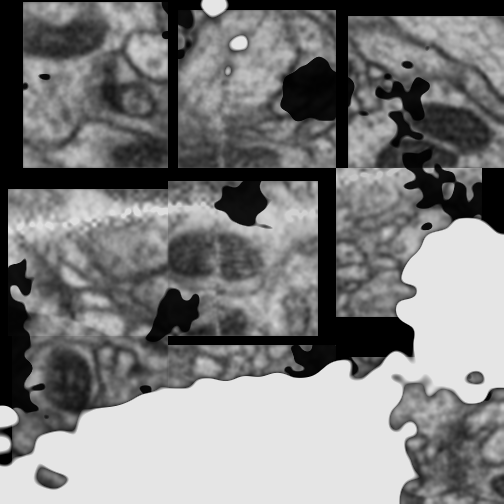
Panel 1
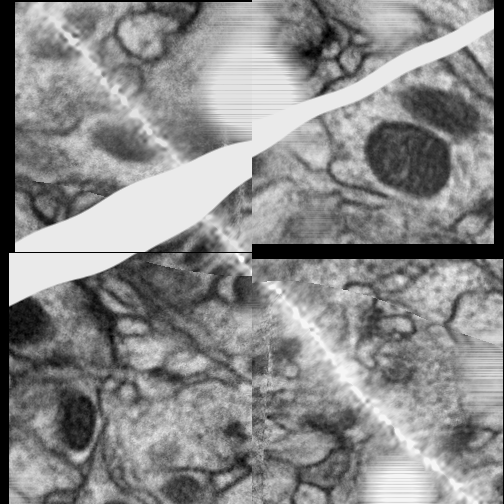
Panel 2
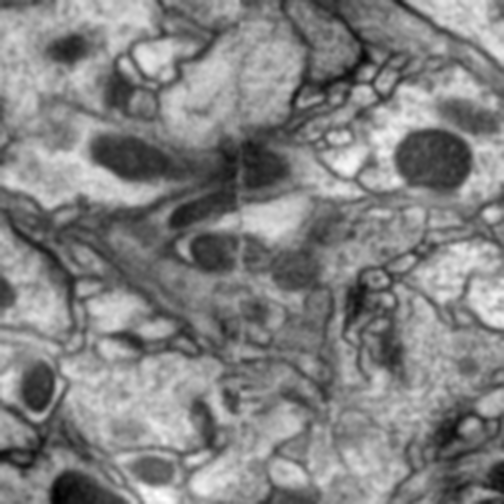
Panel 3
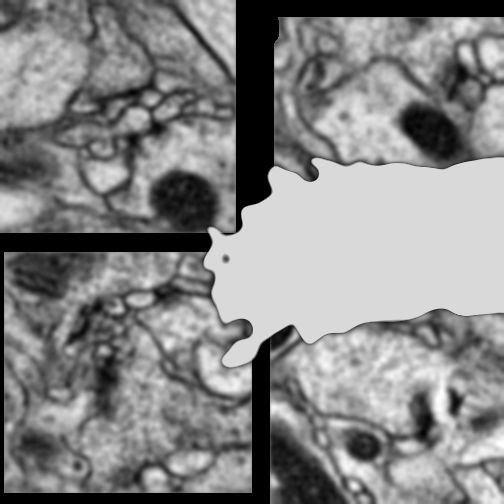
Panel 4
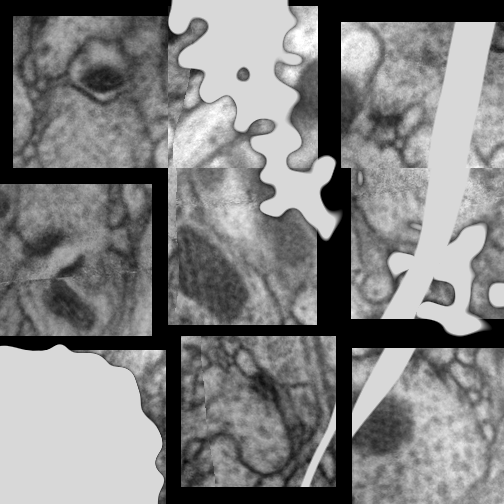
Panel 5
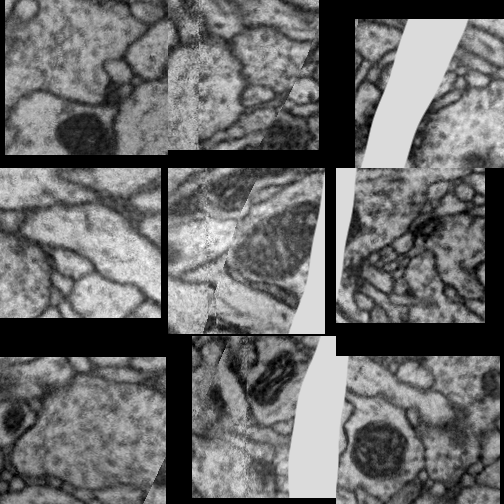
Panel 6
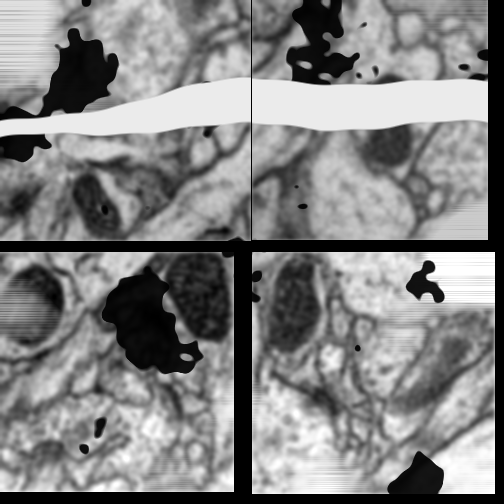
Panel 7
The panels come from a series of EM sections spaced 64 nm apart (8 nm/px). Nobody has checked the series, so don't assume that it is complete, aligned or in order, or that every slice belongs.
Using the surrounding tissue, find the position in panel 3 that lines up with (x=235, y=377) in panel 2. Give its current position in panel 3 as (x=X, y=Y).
(x=196, y=347)

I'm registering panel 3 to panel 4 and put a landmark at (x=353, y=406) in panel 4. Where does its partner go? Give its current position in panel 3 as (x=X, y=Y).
(x=137, y=437)

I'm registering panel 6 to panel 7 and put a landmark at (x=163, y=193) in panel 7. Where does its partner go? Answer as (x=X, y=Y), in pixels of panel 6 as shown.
(x=212, y=326)

